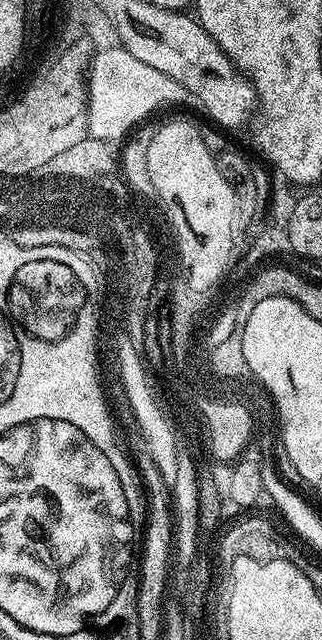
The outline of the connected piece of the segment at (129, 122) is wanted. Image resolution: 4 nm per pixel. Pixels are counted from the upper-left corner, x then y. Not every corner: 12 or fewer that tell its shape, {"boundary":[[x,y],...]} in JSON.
{"boundary":[[125,46],[87,73],[88,133],[124,139],[182,84]]}

